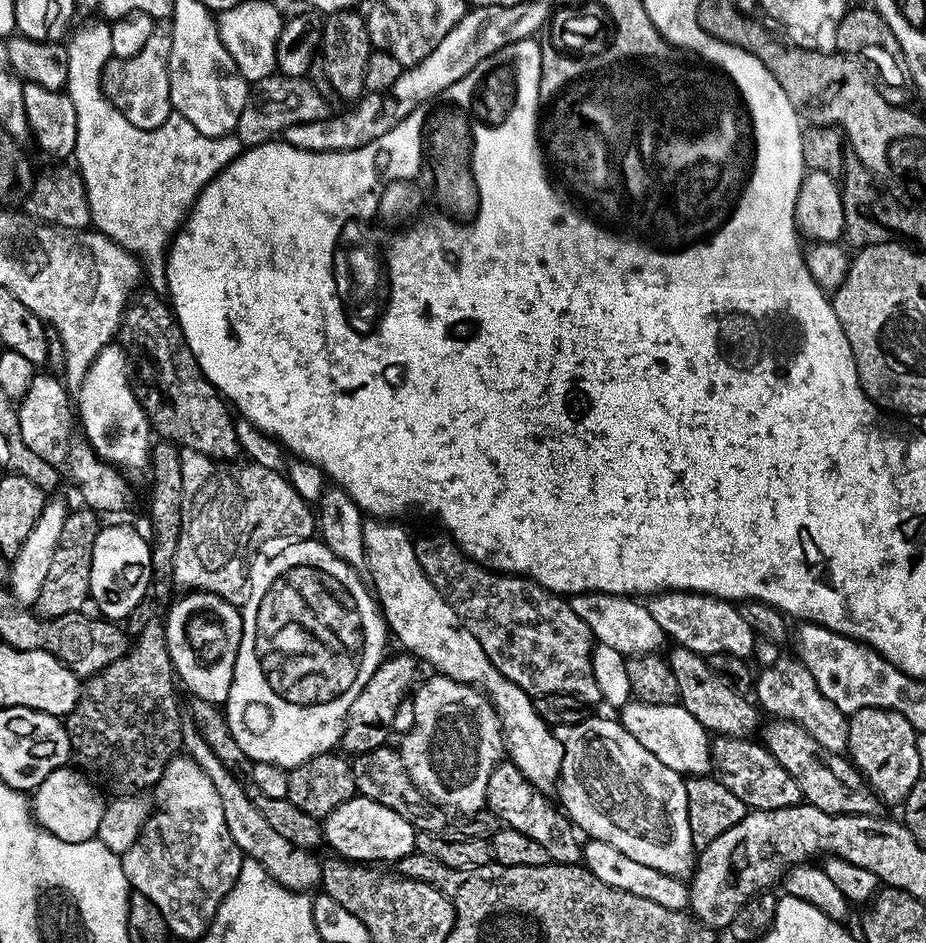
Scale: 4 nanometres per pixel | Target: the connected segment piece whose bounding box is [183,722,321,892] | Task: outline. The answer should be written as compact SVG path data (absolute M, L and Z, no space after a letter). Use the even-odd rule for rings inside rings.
M195 723L184 724L183 747L190 753L192 759L206 770L206 778L214 782L214 790L218 790L218 799L222 802L222 814L226 814L226 830L230 838L249 860L257 860L272 877L284 888L292 891L309 891L319 885L321 861L315 860L313 853L307 848L295 848L286 838L281 838L274 829L262 818L262 814L254 806L249 789L240 785L237 773L227 768L220 761L220 756L208 745L208 739L200 735L199 727ZM189 748L189 749L188 749Z

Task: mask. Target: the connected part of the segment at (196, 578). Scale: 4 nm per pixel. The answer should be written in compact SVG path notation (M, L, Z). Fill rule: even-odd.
M187 450L181 451L182 490L184 501L180 511L180 533L178 548L174 550L172 559L172 580L185 584L185 589L197 592L213 592L222 600L233 602L241 599L246 588L245 565L236 564L240 560L240 551L248 540L248 535L263 520L276 532L285 532L292 540L307 540L317 531L316 516L306 501L296 492L288 477L272 469L264 469L253 462L225 462L214 460L206 454L198 454Z

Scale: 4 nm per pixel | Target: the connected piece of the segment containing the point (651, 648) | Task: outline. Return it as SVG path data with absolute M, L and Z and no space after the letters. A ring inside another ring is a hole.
M577 592L571 597L570 603L574 614L578 614L578 618L582 618L582 622L586 622L586 626L592 631L593 641L596 644L614 646L614 650L621 652L625 658L659 653L660 647L666 643L662 626L658 626L658 622L654 622L654 614L650 614L647 603L641 602L639 599L631 596L615 596L605 592Z

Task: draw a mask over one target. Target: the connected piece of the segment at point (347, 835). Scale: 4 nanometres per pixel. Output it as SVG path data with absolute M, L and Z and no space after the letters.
M359 794L342 802L329 816L322 820L322 840L333 848L337 857L355 860L369 866L379 865L380 860L395 862L406 858L416 851L416 828L402 814L390 810L390 806L382 806L382 802L374 802L374 798L366 798Z

